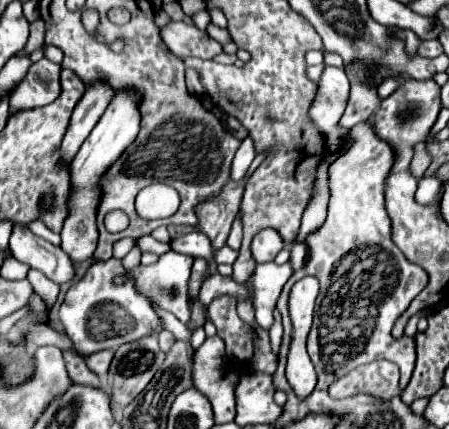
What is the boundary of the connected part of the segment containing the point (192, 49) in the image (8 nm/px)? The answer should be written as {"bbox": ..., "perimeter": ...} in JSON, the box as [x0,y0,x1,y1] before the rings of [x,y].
{"bbox":[162,22,222,60],"perimeter":[[[170,22],[168,26],[162,28],[162,40],[180,58],[202,58],[202,60],[212,60],[216,54],[222,52],[222,46],[210,38],[206,32],[198,30],[194,24],[186,22]]]}

